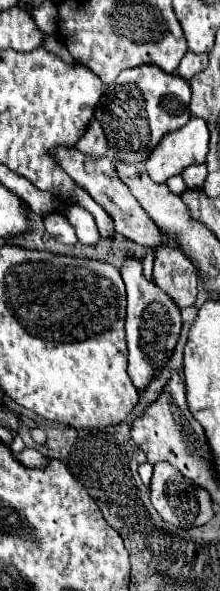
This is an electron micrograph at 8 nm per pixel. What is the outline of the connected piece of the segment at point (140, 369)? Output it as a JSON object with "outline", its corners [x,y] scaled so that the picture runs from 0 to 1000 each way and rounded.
{"outline":[[[568,440],[550,464],[577,484],[577,545],[568,545],[577,592],[586,592],[577,633],[595,636],[632,670],[650,670],[668,653],[695,646],[705,633],[732,629],[768,616],[786,602],[786,589],[814,575],[832,541],[786,508],[741,491],[723,491],[705,481],[659,474],[650,453],[632,443]]]}

